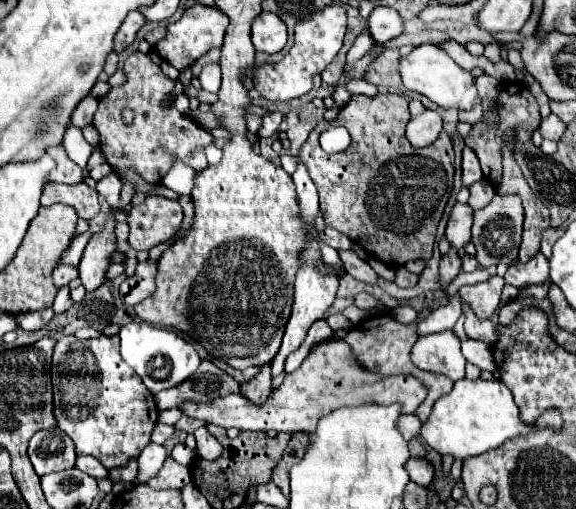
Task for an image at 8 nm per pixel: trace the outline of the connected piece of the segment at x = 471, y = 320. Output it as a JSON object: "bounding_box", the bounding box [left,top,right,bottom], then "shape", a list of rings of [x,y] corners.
{"bounding_box":[461,302,497,346],"shape":[[[461,302],[461,304],[463,304],[463,314],[465,314],[465,324],[463,324],[463,328],[465,328],[467,338],[481,340],[481,342],[485,342],[485,344],[489,344],[489,346],[495,344],[495,342],[497,342],[495,322],[493,322],[493,320],[479,320],[465,302]]]}

